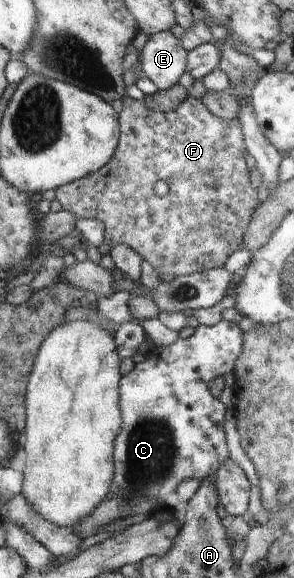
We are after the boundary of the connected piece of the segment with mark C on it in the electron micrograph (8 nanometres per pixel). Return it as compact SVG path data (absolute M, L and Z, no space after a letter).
M220 320L214 325L200 325L195 328L194 334L187 339L177 338L175 343L167 346L153 346L153 348L146 354L146 359L137 363L128 373L122 376L119 383L119 405L122 417L122 429L118 433L114 444L114 475L109 487L111 493L121 497L126 497L128 501L142 501L142 499L150 499L156 501L158 506L165 506L164 499L166 495L170 495L172 491L180 485L180 482L186 479L200 479L204 480L210 475L214 475L217 469L229 458L228 447L226 446L226 435L224 433L224 419L226 419L226 408L224 404L215 398L208 389L210 380L218 376L228 375L234 372L234 367L238 356L240 355L243 347L242 341L243 331L238 328L235 322Z

